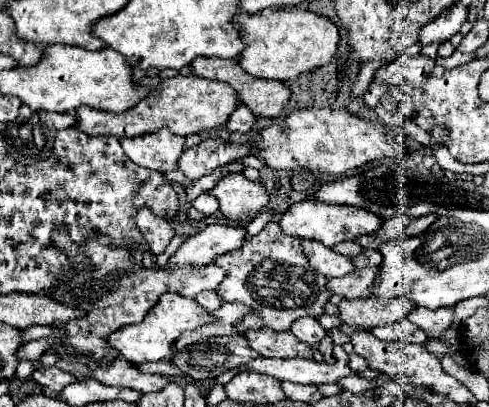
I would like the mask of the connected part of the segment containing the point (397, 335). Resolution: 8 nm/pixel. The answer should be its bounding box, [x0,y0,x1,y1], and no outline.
[373,317,427,345]

